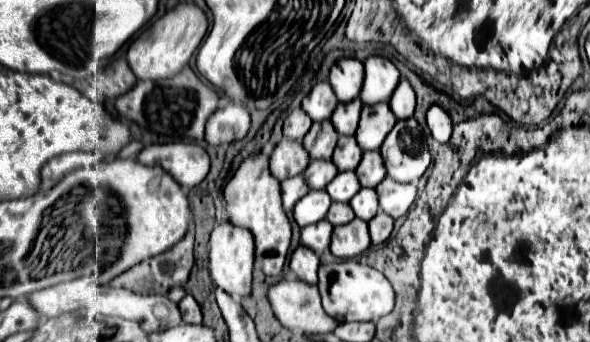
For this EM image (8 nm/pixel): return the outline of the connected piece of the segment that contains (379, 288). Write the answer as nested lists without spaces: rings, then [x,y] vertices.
[[[345,259],[341,263],[327,263],[318,269],[318,288],[325,313],[329,313],[339,323],[345,321],[377,321],[393,311],[395,291],[387,277],[359,261]]]

